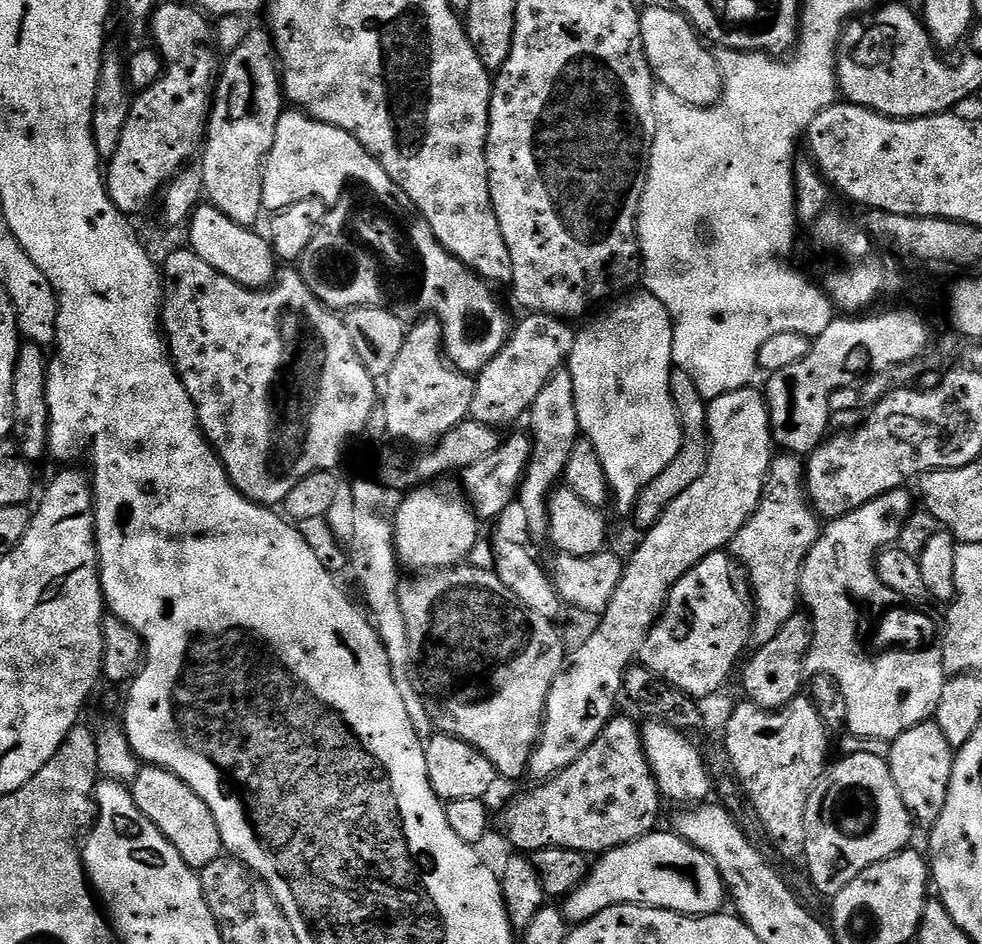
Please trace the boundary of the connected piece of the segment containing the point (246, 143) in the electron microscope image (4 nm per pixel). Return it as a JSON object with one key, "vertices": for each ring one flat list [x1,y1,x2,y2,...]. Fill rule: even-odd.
{"vertices":[[253,27,246,39,235,51,227,55,218,72,214,89,212,110,208,118,206,139,202,145,204,161,198,164,207,199,226,218,234,218,234,222,255,225,264,207,264,169,268,163,268,155,274,146,274,138,278,130,280,116,286,111,286,97,282,83,282,69,278,59,276,44,272,40,271,31]]}

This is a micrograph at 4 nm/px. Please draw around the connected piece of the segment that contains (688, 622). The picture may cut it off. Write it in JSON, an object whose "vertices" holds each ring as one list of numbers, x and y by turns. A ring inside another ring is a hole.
{"vertices":[[727,551,710,554,702,558,702,562,695,564,669,592,664,613,652,627,652,632,644,643,643,667,650,669,655,676,662,677,665,684,682,690,693,698,701,698,700,696,718,691,727,682,732,667,741,663,745,655,744,647,749,647,750,644,754,612,749,601,747,604,740,597,740,592,732,581,732,567,734,564]]}

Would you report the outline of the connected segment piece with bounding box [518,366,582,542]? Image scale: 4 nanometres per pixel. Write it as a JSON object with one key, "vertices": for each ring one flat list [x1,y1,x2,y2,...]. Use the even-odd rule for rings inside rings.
{"vertices":[[562,366,542,386,538,398,534,398,530,413,530,435,532,437,532,457,520,483,519,504,526,510,529,534,533,541,544,540,548,534,548,499,561,483,566,462,570,462,570,450,582,433,578,422,578,406,574,398,574,378,567,367]]}

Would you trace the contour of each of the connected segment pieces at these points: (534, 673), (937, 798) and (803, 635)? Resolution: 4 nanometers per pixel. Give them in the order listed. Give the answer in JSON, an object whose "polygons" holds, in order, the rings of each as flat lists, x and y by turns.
{"polygons":[[[457,566,455,568,440,568,436,572,416,574,410,579,401,579,400,605,402,614,406,617,408,627,408,651,412,653,414,676,418,681,421,696,428,705,428,713,432,719,432,727,437,733,453,736,470,746,474,746,496,767,497,773,508,780,525,779,528,763,532,751,536,748,536,741,540,739,540,729,544,727,544,711,550,694,550,686,554,686,554,678,558,678,561,668,566,663,566,651,561,629,555,623,541,615,534,613,520,601,514,593,506,588,493,570,478,570,471,566]],[[934,722,906,730,897,740,891,741,891,746,887,761,894,786,898,786,898,794,902,794,902,802,906,802,906,810,913,821,918,822,919,827,921,824,924,830,931,830,938,818,942,818,942,806,946,806,954,749]],[[797,614,782,626,770,642,759,645,752,657,743,661,744,673,740,676,740,684,744,687,747,703,758,706,767,712,777,712,794,702,801,695,800,687,804,684,806,673,804,663,812,645,812,621,807,615]]]}

